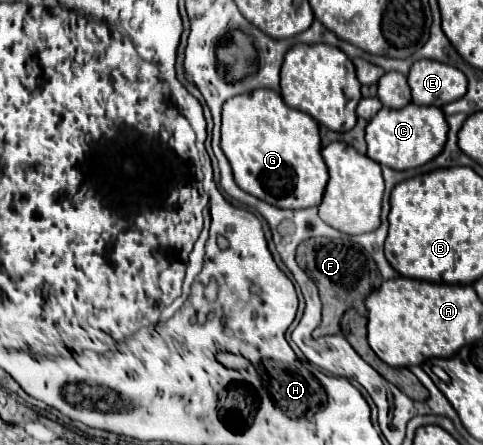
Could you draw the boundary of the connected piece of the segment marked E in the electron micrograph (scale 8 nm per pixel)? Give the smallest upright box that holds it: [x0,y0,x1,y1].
[408,61,466,107]

